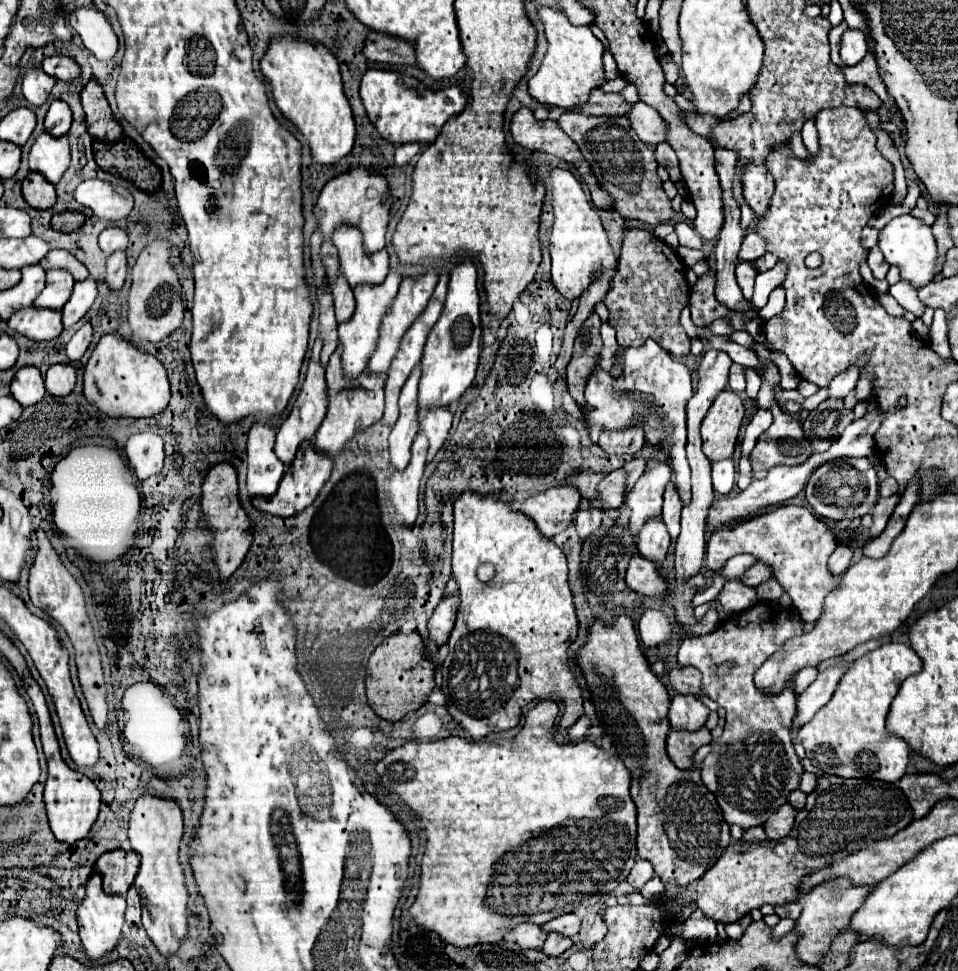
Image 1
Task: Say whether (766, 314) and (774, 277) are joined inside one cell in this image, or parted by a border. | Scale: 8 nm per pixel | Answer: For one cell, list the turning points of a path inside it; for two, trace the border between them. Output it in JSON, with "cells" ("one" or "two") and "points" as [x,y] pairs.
{"cells":"two","points":[[760,310],[766,306],[771,292],[775,288],[782,286]]}

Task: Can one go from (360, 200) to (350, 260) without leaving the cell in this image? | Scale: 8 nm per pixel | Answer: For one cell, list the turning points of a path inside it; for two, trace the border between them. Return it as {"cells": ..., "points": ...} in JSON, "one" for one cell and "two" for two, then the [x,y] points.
{"cells":"two","points":[[332,240],[336,230],[340,226],[346,225],[361,231],[362,244],[365,246],[368,254],[376,254],[377,251],[385,248]]}

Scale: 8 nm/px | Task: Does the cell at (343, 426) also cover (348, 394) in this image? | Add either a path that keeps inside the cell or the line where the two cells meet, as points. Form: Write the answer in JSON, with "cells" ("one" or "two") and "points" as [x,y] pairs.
{"cells":"one","points":[[343,400]]}

